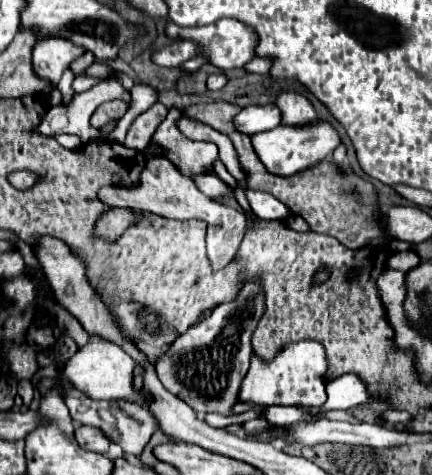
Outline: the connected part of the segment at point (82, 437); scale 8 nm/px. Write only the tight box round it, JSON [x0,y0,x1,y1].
[74,426,110,454]

